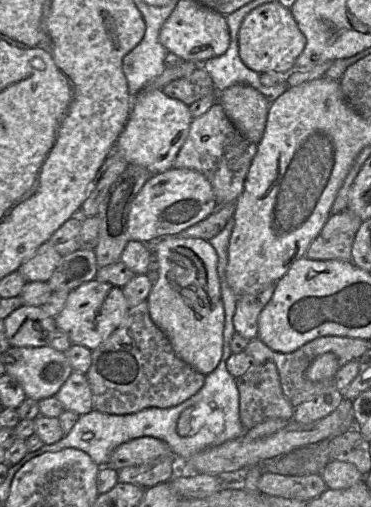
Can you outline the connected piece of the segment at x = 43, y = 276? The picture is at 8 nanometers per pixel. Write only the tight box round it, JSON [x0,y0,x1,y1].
[18,241,62,282]

